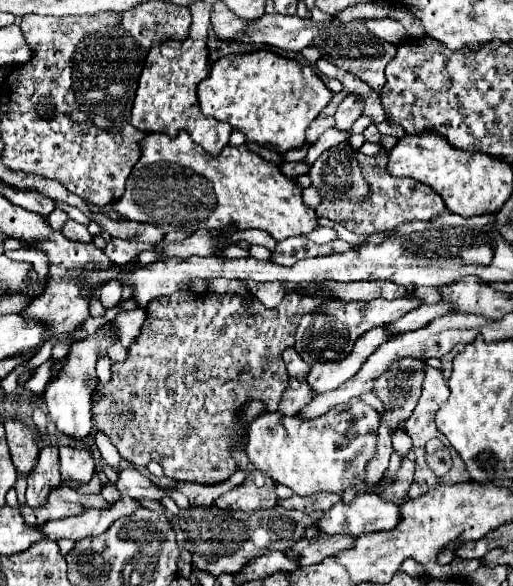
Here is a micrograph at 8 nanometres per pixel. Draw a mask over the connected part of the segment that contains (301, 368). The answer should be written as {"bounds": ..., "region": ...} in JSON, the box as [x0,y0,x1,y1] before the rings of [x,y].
{"bounds":[283,347,309,381],"region":[[[293,347],[285,349],[283,361],[285,361],[285,365],[287,365],[289,377],[295,377],[295,379],[299,379],[299,381],[305,381],[307,373],[309,373],[309,365],[305,365],[305,361],[299,357],[299,353],[297,353]]]}

